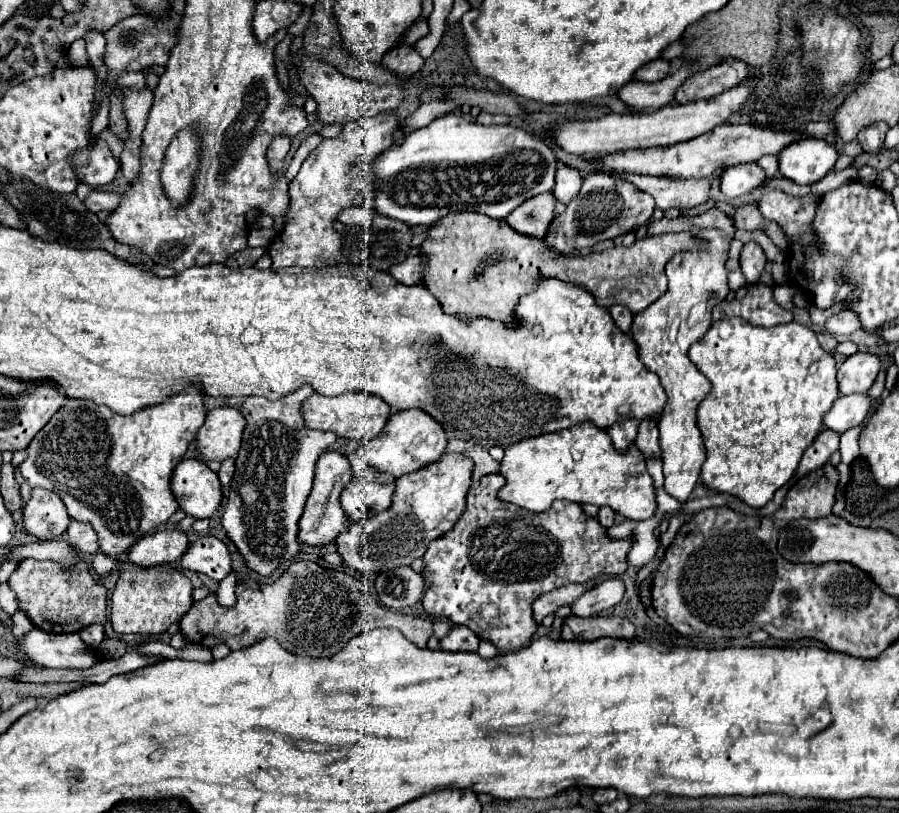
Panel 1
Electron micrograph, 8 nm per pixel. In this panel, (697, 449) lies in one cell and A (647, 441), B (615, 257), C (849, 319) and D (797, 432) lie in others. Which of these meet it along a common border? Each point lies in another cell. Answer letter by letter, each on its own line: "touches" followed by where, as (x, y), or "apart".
A: touches (658, 439)
B: touches (664, 268)
C: apart
D: touches (702, 399)

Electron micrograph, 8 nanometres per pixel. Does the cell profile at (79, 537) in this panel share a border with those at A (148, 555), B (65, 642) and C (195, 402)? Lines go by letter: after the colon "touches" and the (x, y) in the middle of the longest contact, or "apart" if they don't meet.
A: apart
B: apart
C: touches (93, 529)

